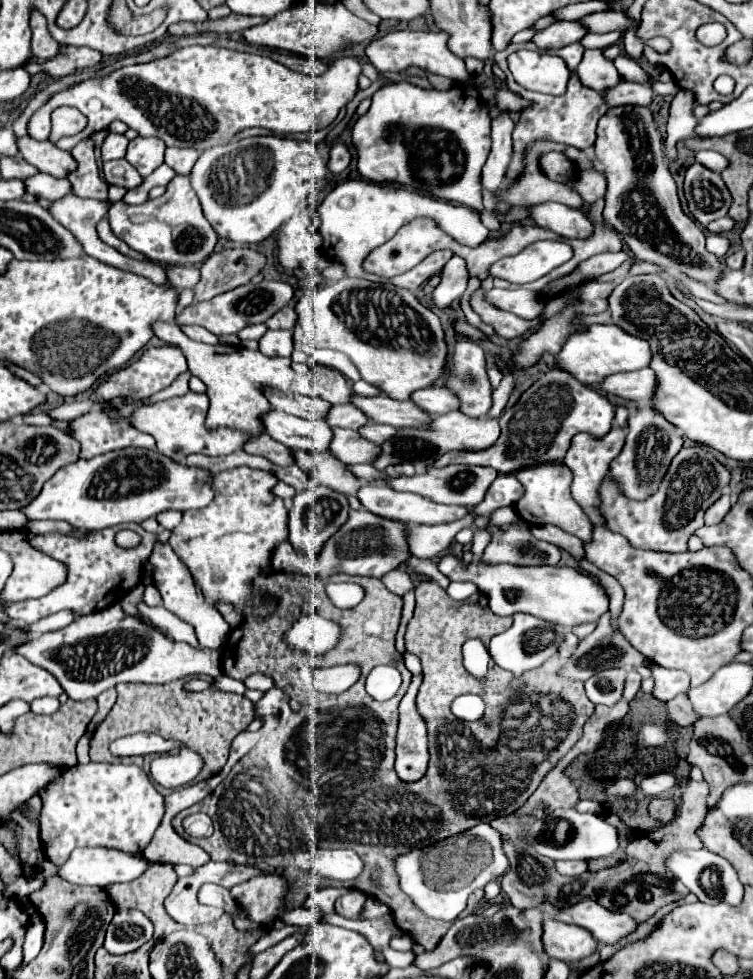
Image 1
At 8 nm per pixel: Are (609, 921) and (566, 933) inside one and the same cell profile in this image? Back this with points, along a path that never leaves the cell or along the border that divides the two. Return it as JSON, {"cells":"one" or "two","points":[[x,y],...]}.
{"cells":"two","points":[[544,917],[550,917],[566,924],[582,927],[588,930],[600,944]]}

